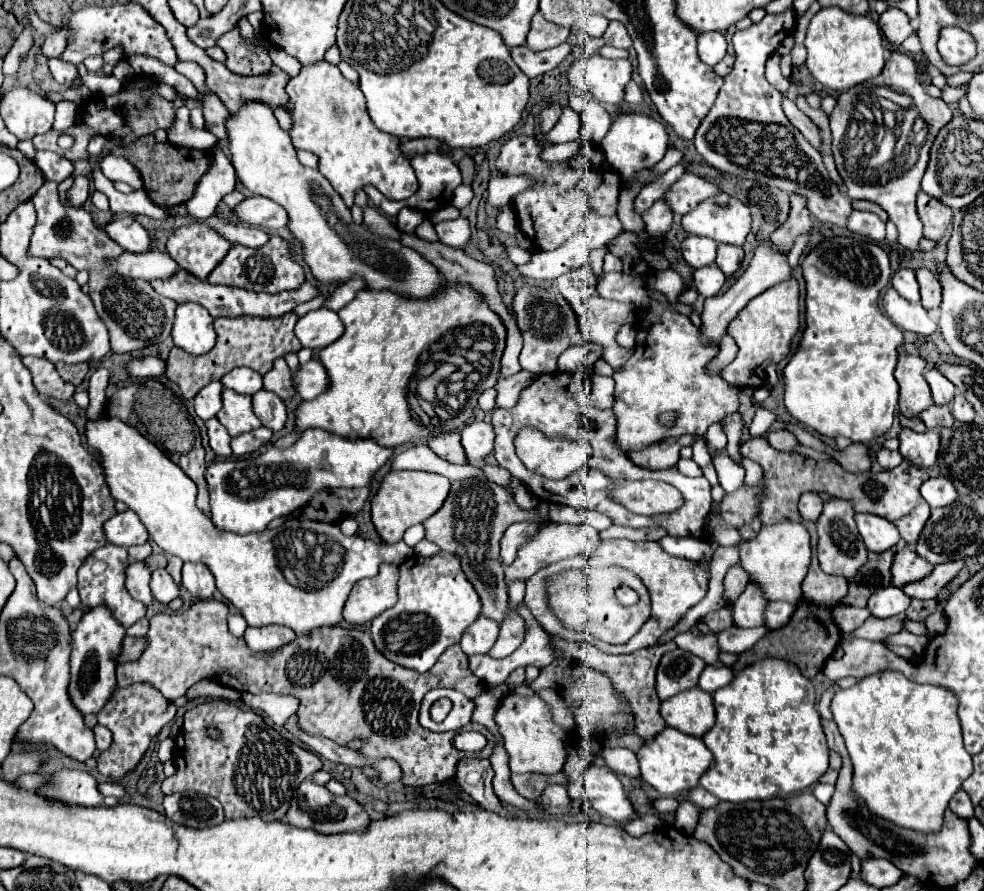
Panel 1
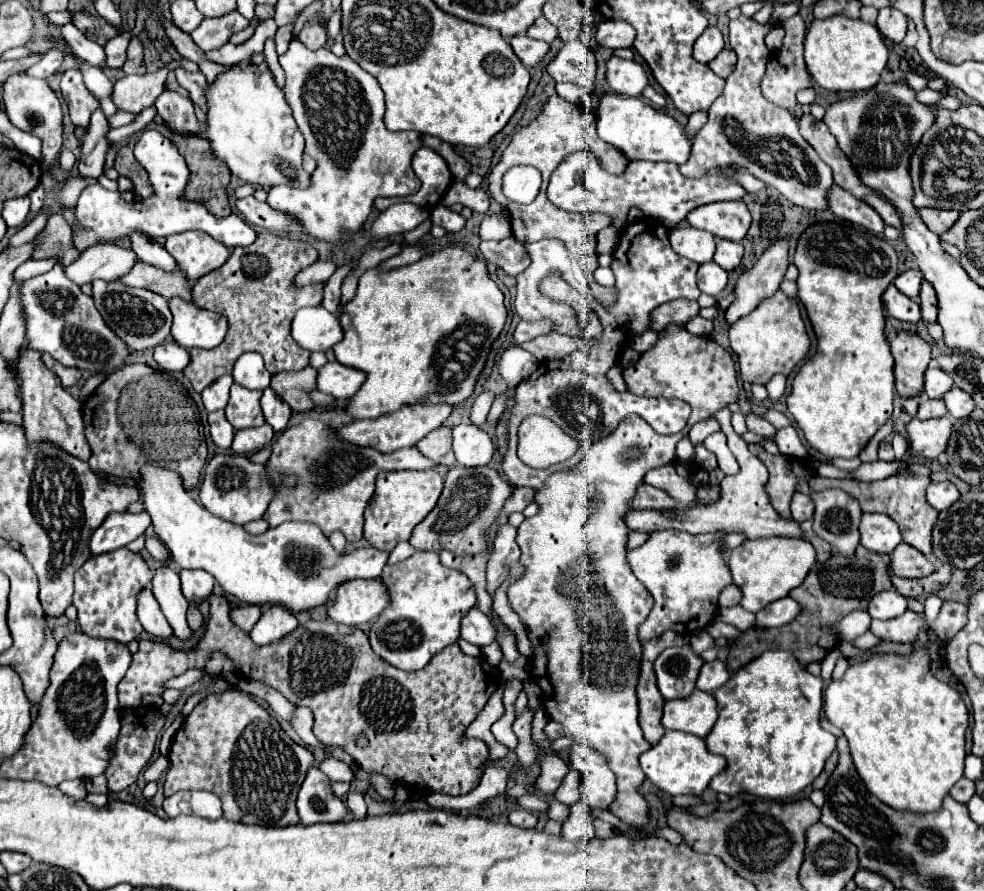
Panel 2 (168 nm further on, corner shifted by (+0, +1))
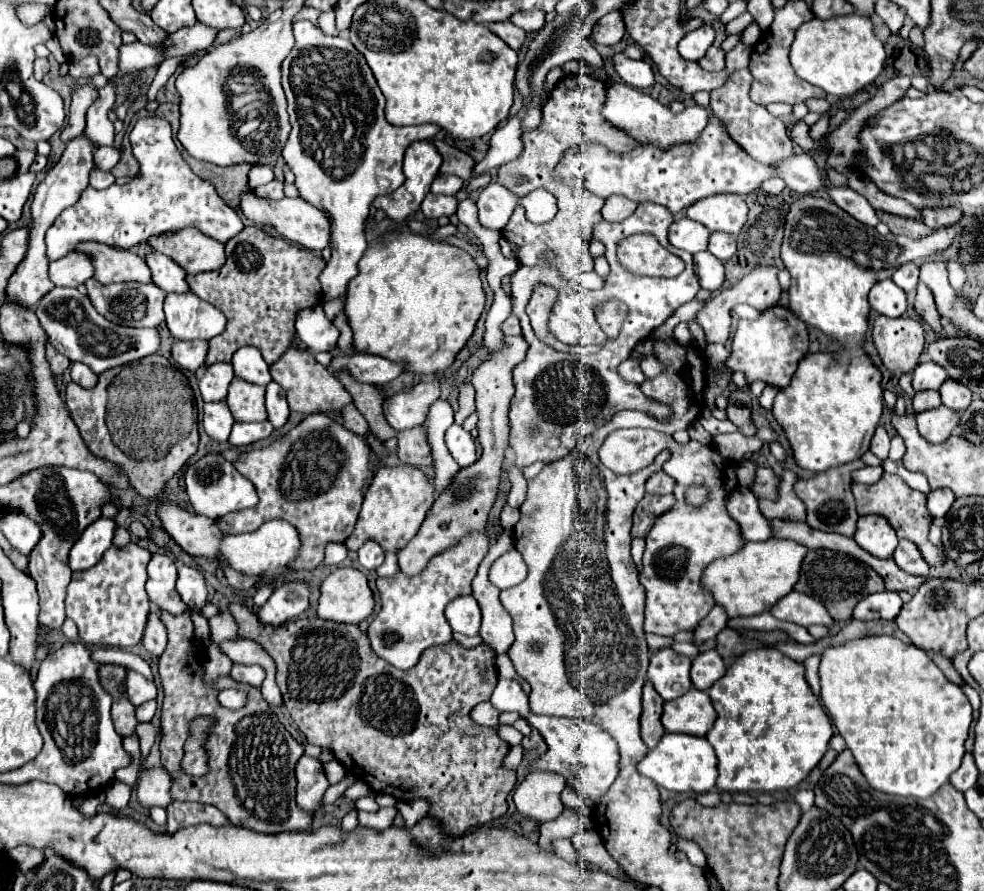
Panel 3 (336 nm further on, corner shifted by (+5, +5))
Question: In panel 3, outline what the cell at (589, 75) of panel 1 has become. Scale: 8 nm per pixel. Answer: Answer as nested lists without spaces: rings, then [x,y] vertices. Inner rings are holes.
[[[616,53],[612,61],[614,61],[614,69],[616,69],[618,77],[626,85],[636,87],[636,89],[646,89],[646,87],[654,85],[654,73],[652,73],[650,63],[630,59],[624,53]]]

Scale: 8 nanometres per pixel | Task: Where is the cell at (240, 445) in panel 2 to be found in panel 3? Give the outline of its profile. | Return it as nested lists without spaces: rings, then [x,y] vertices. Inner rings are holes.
[[[262,421],[262,423],[234,423],[228,443],[236,445],[236,447],[250,445],[250,443],[256,443],[260,439],[270,437],[272,431],[274,431],[274,427],[272,427],[270,421]]]

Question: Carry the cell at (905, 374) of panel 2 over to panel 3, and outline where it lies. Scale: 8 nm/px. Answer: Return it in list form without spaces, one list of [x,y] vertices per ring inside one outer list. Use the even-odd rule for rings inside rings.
[[[878,315],[874,319],[872,337],[882,363],[892,373],[914,371],[924,351],[924,327],[920,321],[906,315],[896,319]]]

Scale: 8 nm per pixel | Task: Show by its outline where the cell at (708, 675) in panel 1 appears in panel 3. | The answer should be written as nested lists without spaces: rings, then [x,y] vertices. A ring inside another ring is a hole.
[[[702,651],[694,657],[692,669],[690,669],[690,679],[696,689],[710,689],[722,675],[726,673],[726,663],[724,659],[714,651]]]

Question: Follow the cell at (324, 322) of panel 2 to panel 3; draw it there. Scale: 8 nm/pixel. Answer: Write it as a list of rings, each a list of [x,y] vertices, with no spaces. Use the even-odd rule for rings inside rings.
[[[322,305],[300,311],[296,317],[296,333],[300,335],[300,341],[314,353],[332,351],[340,335],[340,331],[326,319]]]

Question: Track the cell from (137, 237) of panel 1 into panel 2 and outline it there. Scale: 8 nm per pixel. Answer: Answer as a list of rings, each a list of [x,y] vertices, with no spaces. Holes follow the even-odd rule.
[[[131,233],[131,235],[129,235],[129,241],[131,241],[131,249],[133,249],[135,255],[139,257],[139,261],[149,263],[149,265],[155,265],[155,267],[165,269],[165,271],[177,269],[175,259],[173,259],[159,243],[151,241],[147,235]]]

